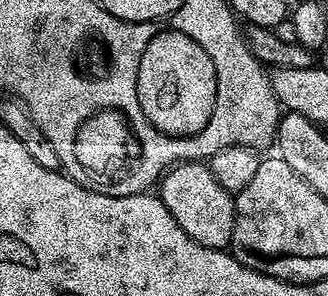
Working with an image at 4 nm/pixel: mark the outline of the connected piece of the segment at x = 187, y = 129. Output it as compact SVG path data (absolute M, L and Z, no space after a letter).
M168 31L154 33L152 39L145 44L144 50L138 55L138 65L143 69L140 87L136 90L138 102L144 119L156 130L170 135L193 135L210 121L214 110L215 94L218 92L215 66L210 55L185 32Z

